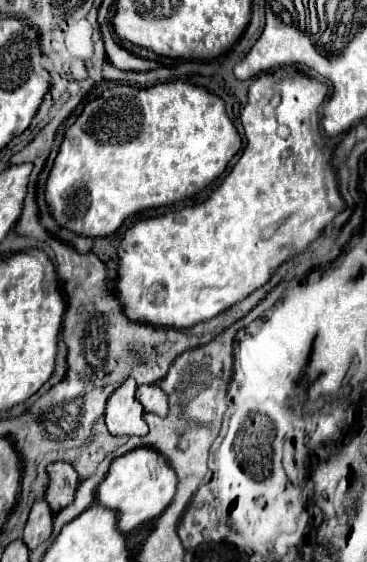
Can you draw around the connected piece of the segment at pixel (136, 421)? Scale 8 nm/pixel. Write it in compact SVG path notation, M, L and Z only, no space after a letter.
M127 378L107 400L107 410L105 410L105 422L111 434L115 436L145 436L149 432L147 422L143 420L143 406L135 400L135 380Z

